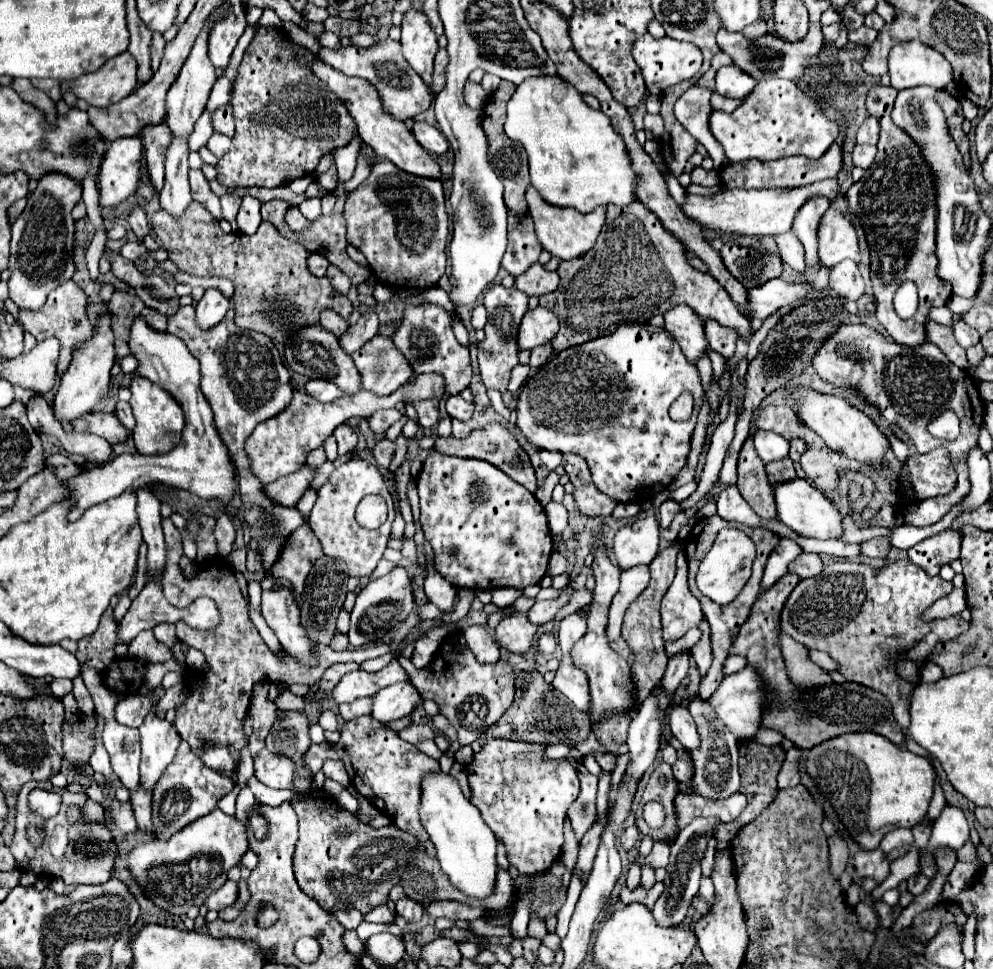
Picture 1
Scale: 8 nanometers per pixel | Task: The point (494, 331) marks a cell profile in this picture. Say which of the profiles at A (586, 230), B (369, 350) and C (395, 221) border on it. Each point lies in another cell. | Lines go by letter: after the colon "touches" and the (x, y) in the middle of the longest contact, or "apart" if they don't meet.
A: apart
B: apart
C: apart

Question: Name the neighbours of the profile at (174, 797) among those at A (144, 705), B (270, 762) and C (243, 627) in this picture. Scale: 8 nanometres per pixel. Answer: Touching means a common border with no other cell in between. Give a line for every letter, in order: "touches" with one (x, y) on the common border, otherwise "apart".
A: apart
B: apart
C: touches (204, 761)

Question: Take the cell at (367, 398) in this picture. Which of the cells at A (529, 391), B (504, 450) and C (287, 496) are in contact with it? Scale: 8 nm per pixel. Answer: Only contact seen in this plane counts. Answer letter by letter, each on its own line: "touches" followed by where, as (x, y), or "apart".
A: apart
B: apart
C: touches (286, 475)

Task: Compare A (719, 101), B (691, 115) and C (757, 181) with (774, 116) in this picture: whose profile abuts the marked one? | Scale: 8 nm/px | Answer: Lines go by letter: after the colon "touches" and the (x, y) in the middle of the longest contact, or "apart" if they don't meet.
A: touches (730, 111)
B: touches (717, 139)
C: touches (792, 155)

